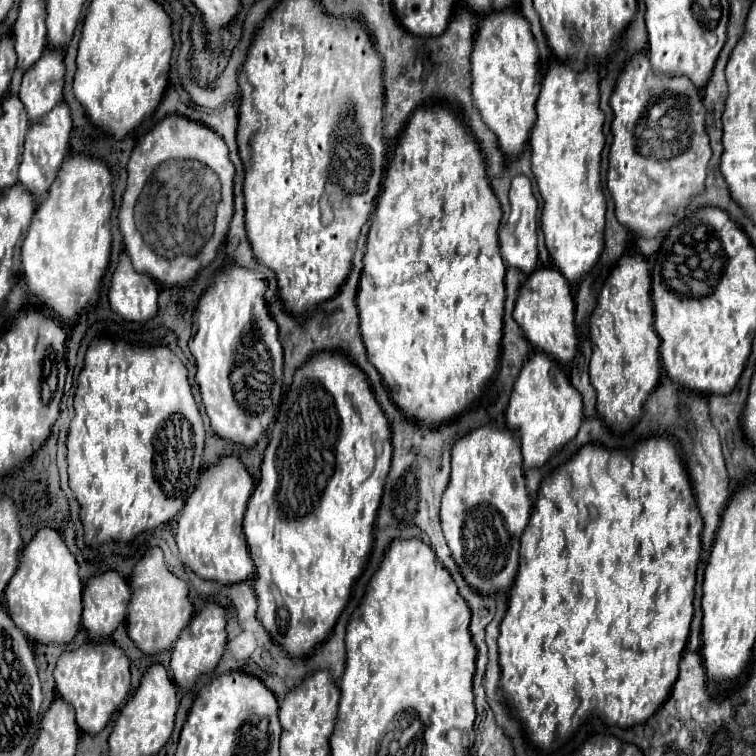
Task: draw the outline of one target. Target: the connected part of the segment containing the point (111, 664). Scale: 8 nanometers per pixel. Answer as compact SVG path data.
M112 640L86 642L76 650L62 652L54 670L54 680L60 698L74 706L78 728L88 734L98 734L122 706L132 688L130 660Z

